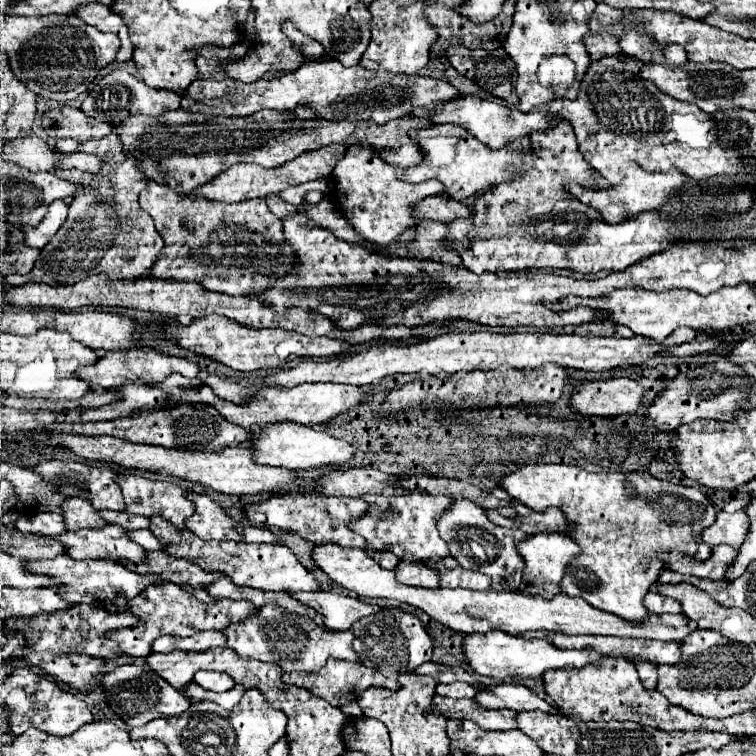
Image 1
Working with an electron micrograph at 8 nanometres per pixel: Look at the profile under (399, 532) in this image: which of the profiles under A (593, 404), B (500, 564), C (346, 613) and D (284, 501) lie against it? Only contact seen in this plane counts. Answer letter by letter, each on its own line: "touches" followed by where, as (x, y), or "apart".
A: apart
B: touches (438, 528)
C: apart
D: touches (360, 518)

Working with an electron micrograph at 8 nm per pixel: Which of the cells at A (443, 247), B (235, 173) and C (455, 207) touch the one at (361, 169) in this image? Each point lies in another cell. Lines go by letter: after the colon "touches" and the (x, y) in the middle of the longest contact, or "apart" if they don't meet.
A: touches (408, 230)
B: touches (337, 162)
C: touches (422, 200)

